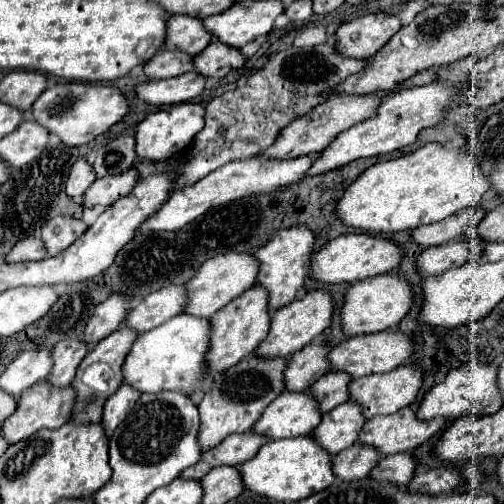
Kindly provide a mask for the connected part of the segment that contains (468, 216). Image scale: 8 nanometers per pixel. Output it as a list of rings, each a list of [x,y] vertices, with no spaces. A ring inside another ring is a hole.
[[[470,207],[470,209],[462,209],[458,211],[456,215],[452,217],[446,217],[438,223],[432,223],[432,225],[424,225],[424,227],[418,227],[410,233],[412,241],[420,247],[436,247],[436,245],[444,245],[444,243],[450,243],[454,239],[460,239],[460,231],[462,227],[466,225],[478,225],[478,221],[482,221],[486,213],[478,207]]]

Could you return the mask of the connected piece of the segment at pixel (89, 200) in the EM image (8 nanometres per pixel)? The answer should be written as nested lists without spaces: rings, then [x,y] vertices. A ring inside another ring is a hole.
[[[126,169],[126,173],[118,173],[118,177],[100,177],[96,179],[90,189],[84,193],[84,205],[112,205],[114,201],[126,197],[130,189],[138,183],[138,169]]]

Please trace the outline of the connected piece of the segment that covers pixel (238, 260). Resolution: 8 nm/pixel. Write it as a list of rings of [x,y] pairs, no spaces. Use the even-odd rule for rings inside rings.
[[[226,253],[204,261],[200,271],[186,283],[188,295],[186,295],[184,313],[206,319],[212,317],[216,311],[220,311],[224,305],[228,305],[232,299],[236,299],[240,293],[252,287],[256,273],[258,273],[258,263],[252,257],[252,253]]]

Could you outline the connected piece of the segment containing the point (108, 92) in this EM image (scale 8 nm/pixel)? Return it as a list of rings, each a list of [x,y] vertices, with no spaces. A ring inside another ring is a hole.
[[[58,83],[46,89],[36,103],[32,105],[34,119],[46,127],[50,133],[58,135],[64,145],[76,147],[92,141],[96,135],[108,131],[128,113],[128,101],[124,95],[106,85],[88,85],[88,83]]]

